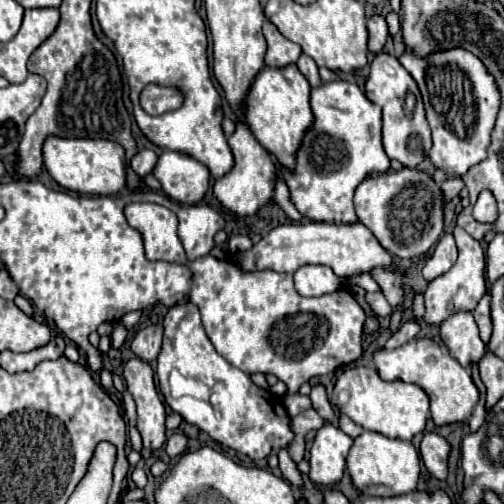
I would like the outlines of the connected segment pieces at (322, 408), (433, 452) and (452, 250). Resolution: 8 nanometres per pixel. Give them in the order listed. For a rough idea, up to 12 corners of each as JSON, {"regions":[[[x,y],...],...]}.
{"regions":[[[313,385],[309,399],[323,421],[337,421],[325,387]],[[425,433],[421,459],[439,481],[447,477],[449,443]],[[443,235],[423,265],[425,281],[447,273],[457,261],[455,239]]]}

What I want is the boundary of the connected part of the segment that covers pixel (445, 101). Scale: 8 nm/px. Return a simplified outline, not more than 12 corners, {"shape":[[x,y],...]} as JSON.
{"shape":[[465,49],[399,61],[449,177],[487,157],[499,89]]}

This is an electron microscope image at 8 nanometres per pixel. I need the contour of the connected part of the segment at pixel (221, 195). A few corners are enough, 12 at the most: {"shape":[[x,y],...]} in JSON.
{"shape":[[249,127],[229,137],[235,165],[213,193],[237,215],[273,197],[275,163]]}

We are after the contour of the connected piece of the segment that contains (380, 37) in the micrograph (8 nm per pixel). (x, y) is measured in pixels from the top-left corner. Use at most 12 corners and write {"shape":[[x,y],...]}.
{"shape":[[385,17],[367,21],[369,51],[379,53],[389,37]]}

